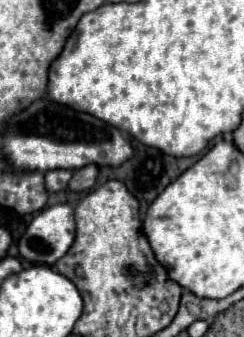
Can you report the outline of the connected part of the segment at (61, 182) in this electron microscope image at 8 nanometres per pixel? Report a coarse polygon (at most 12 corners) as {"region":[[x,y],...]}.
{"region":[[70,170],[46,172],[46,188],[58,192],[68,186]]}

